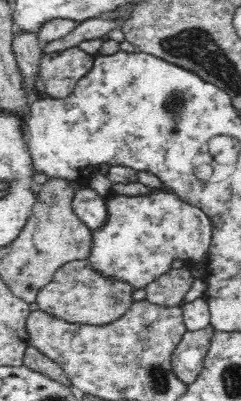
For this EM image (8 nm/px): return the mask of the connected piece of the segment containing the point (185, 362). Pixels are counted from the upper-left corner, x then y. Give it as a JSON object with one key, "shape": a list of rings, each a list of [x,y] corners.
{"shape":[[[208,325],[200,331],[187,331],[173,351],[172,371],[184,384],[190,385],[200,375],[214,330]]]}

